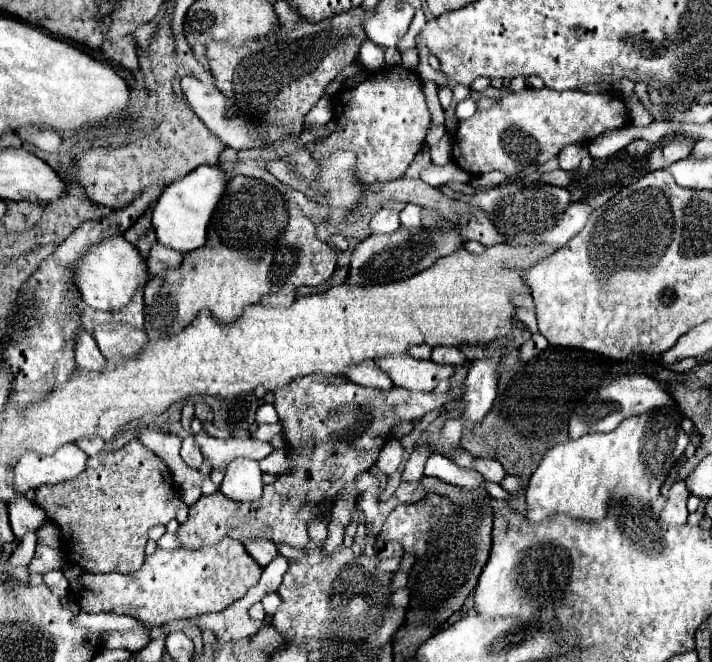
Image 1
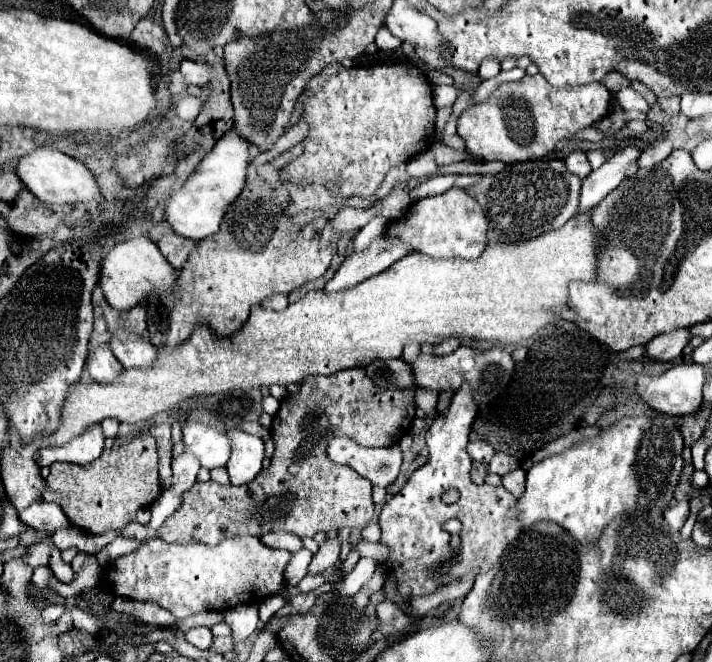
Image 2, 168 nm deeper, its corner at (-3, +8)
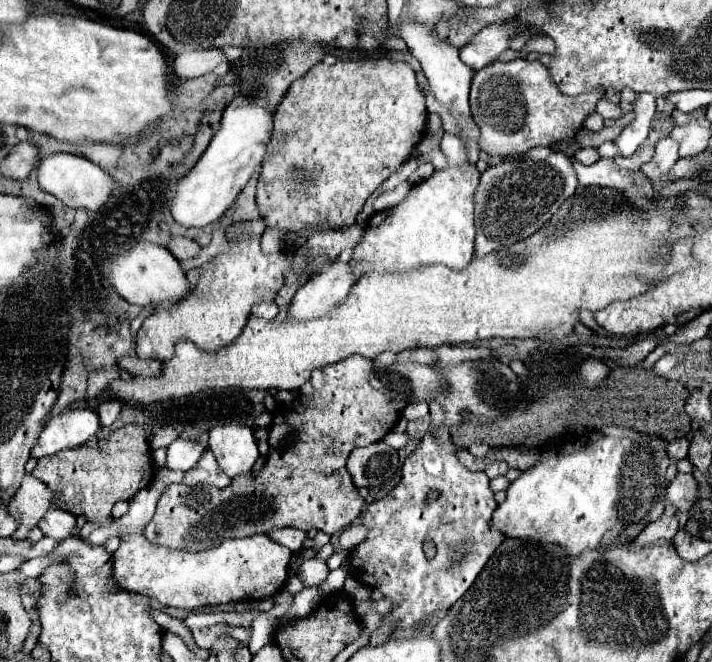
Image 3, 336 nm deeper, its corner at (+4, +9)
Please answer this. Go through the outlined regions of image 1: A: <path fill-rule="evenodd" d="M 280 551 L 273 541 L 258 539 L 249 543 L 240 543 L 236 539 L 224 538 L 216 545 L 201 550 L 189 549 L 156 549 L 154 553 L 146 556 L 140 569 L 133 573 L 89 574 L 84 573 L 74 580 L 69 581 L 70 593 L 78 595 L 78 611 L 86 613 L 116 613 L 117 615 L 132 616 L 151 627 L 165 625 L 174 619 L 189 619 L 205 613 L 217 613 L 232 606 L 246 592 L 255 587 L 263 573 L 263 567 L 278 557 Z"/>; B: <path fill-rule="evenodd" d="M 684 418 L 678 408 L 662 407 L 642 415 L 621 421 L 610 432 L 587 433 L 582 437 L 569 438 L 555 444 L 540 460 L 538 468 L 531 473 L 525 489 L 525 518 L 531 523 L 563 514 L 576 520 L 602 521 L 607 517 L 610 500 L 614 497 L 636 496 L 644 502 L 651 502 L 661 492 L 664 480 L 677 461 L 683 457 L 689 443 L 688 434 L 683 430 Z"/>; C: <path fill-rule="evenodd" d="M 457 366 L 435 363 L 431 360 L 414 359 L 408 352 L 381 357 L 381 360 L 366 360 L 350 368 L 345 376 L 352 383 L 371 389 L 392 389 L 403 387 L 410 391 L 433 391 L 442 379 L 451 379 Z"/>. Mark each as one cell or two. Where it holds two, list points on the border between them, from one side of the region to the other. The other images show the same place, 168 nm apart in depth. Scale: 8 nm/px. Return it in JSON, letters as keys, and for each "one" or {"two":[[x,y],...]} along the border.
{"A":{"two":[[245,544],[245,550],[262,568]]},"B":"one","C":{"two":[[375,360],[386,373],[395,385]]}}

